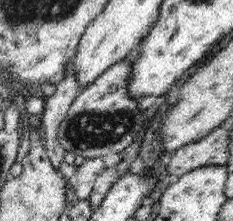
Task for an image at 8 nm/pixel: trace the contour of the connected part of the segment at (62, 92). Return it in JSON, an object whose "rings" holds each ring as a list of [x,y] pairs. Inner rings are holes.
{"rings":[[[73,70],[73,73],[63,77],[56,87],[55,94],[46,97],[44,102],[44,110],[41,112],[41,124],[43,124],[41,130],[42,138],[45,140],[44,145],[47,147],[47,155],[52,160],[54,167],[59,168],[59,164],[64,158],[61,156],[63,147],[58,140],[58,128],[68,115],[73,101],[85,86],[79,84],[78,76]]]}

